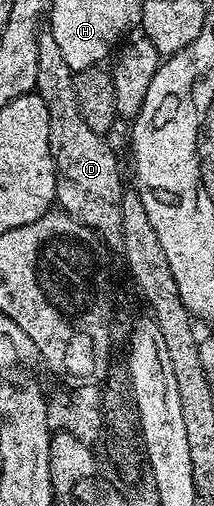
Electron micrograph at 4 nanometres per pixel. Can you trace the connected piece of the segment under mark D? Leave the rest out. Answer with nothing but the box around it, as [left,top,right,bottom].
[35,30,126,240]

